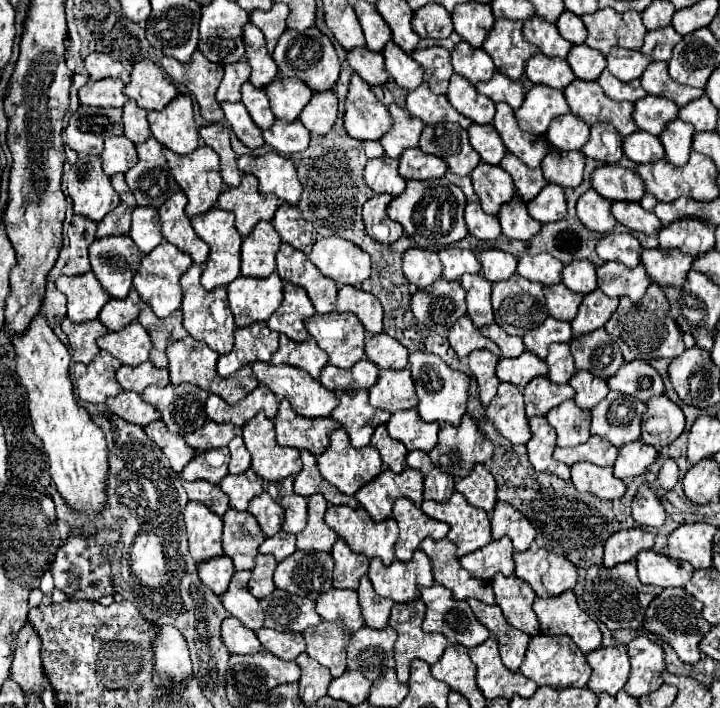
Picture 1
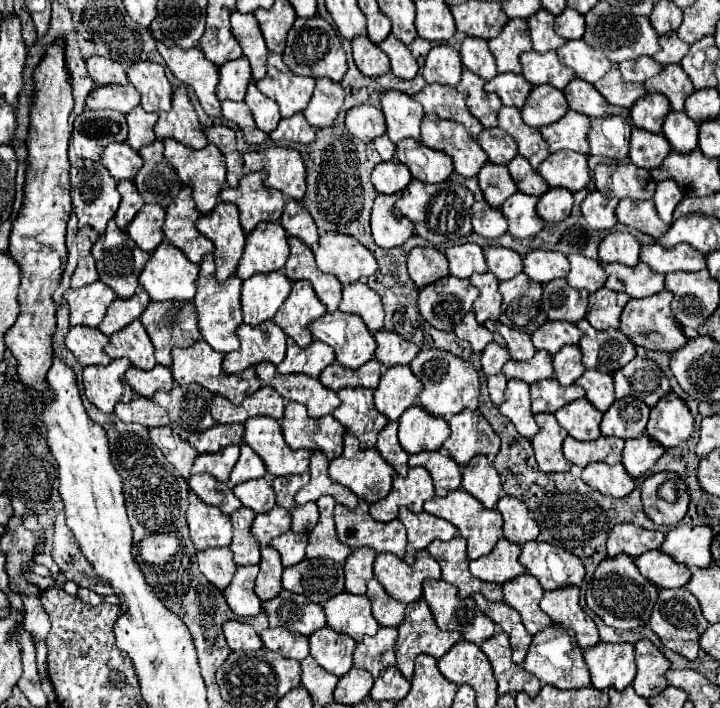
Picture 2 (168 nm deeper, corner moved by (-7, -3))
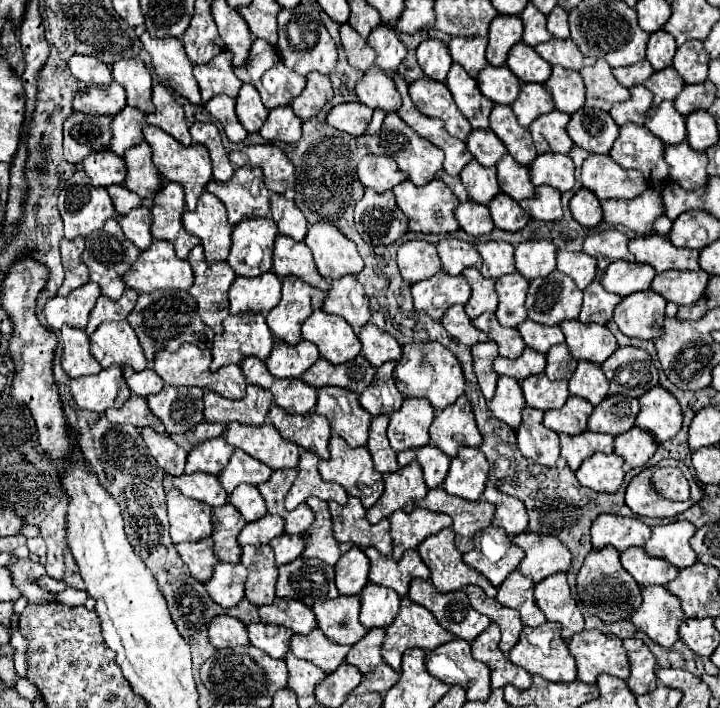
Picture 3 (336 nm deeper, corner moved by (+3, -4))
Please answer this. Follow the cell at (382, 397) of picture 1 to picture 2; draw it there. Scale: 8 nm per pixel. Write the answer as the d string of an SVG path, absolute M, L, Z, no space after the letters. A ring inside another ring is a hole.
M389 367L381 375L381 383L375 389L375 407L389 421L399 421L405 409L413 407L421 393L419 379L411 373L411 367Z

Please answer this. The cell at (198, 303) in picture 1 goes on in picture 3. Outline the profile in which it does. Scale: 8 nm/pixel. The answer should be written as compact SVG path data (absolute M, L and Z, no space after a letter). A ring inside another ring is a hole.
M195 246L187 262L193 268L195 282L191 286L191 296L197 300L201 320L215 332L221 334L223 320L229 316L229 302L227 302L227 290L231 282L235 280L235 272L227 262L207 264L203 256L203 246Z

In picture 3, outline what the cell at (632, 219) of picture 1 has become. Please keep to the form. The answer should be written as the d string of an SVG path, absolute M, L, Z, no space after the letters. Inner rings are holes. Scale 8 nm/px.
M647 188L641 196L631 198L629 202L605 200L601 202L605 222L611 226L625 226L637 236L647 236L653 232L653 222L663 216L663 202L657 190Z

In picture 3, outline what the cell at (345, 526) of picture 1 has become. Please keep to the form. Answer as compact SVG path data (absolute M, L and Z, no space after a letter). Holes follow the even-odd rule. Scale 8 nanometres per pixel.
M349 496L345 506L329 502L329 512L337 542L353 542L359 548L373 546L385 556L391 554L393 540L389 536L389 522L381 520L379 524L369 524L361 500Z

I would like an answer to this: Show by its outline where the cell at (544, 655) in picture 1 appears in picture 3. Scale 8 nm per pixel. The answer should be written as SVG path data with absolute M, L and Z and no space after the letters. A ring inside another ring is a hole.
M545 622L537 628L525 626L521 636L519 636L519 642L507 654L509 660L513 664L525 668L529 674L539 674L549 682L573 682L573 680L577 680L575 658L571 656L567 644L559 632L561 632L561 628L557 626L557 622Z

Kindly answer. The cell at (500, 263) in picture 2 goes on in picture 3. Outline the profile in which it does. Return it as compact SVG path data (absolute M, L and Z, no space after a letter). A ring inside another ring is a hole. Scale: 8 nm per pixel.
M479 240L477 250L483 258L483 266L481 266L481 274L485 278L501 278L505 274L515 272L515 264L513 264L513 246L509 242L495 242L495 240Z

